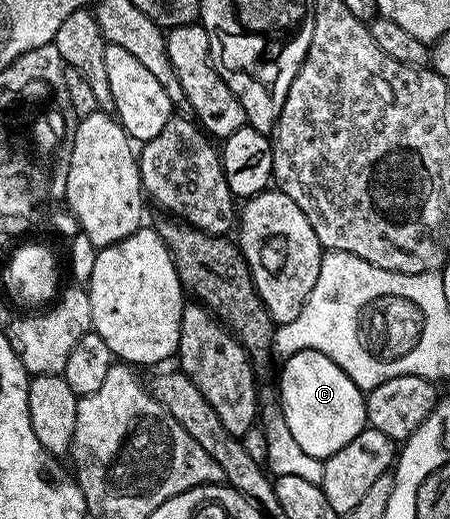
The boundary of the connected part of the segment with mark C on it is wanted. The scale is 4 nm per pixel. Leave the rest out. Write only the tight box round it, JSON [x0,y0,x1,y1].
[279,350,367,460]

